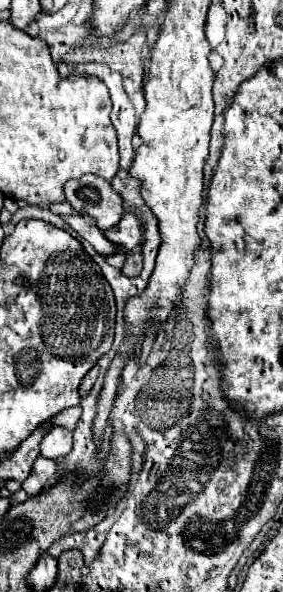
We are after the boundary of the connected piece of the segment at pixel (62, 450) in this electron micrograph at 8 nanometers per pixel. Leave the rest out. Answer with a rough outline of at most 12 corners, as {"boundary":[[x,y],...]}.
{"boundary":[[53,426],[41,442],[45,458],[71,452],[73,432]]}

